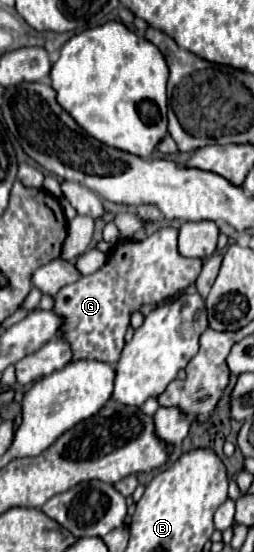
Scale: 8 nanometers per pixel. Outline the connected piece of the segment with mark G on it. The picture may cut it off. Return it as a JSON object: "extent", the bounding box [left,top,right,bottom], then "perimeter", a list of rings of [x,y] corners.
{"extent":[53,228,203,364],"perimeter":[[[159,228],[145,240],[119,240],[107,262],[93,274],[67,284],[53,296],[53,312],[63,318],[61,332],[73,348],[75,360],[99,360],[117,364],[125,346],[125,332],[133,312],[143,304],[163,304],[185,292],[203,268],[201,258],[185,258],[177,250],[177,228]]]}

